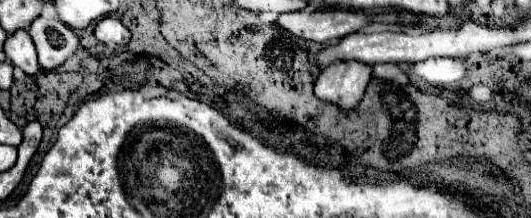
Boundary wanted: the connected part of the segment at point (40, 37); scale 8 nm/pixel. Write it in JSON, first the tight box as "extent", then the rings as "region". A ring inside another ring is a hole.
{"extent":[28,16,78,70],"region":[[[38,16],[30,24],[28,34],[34,40],[38,62],[46,70],[58,68],[68,56],[74,54],[78,46],[78,36],[64,22],[52,18]]]}

